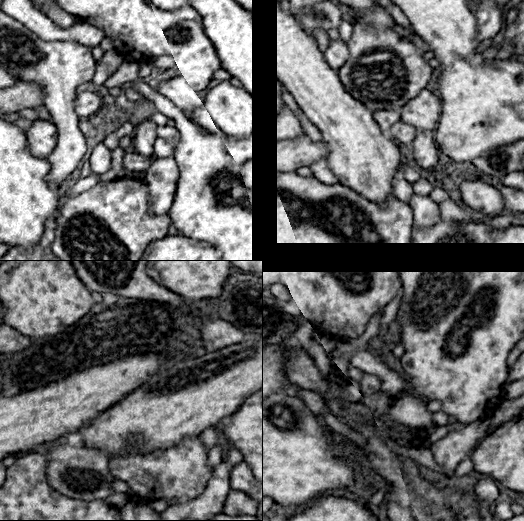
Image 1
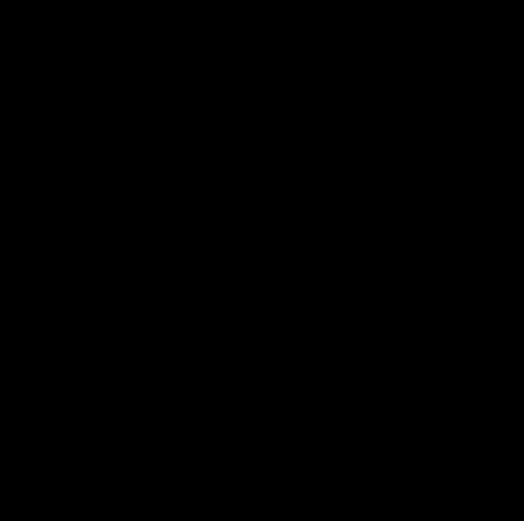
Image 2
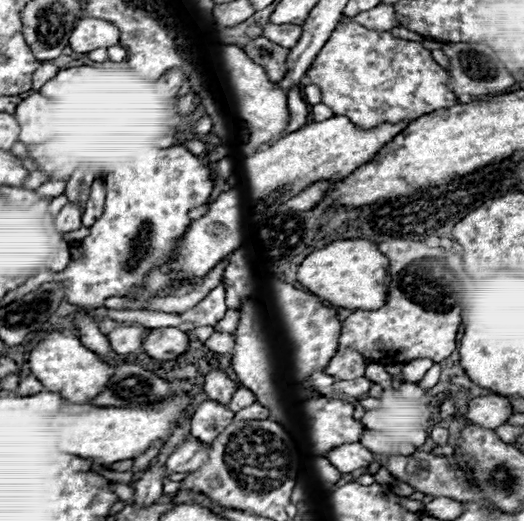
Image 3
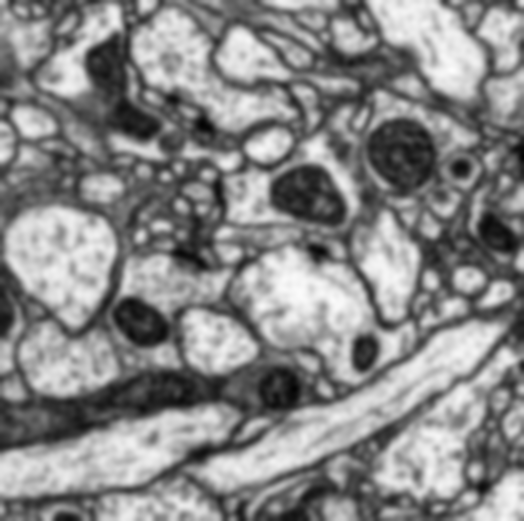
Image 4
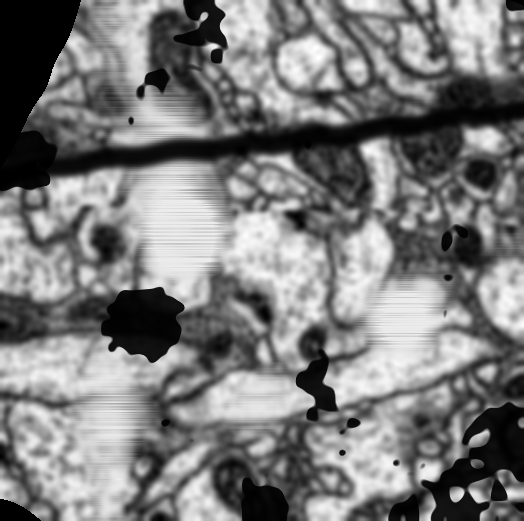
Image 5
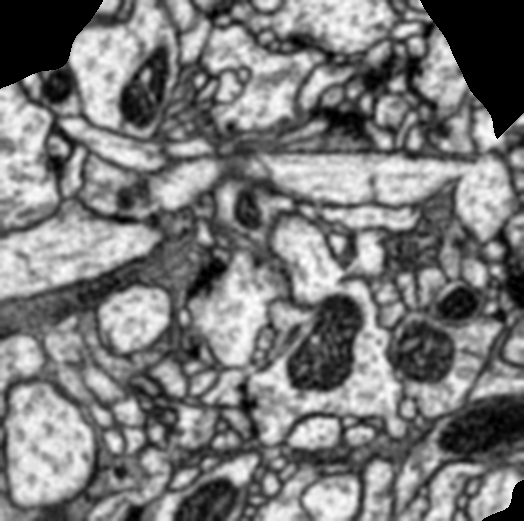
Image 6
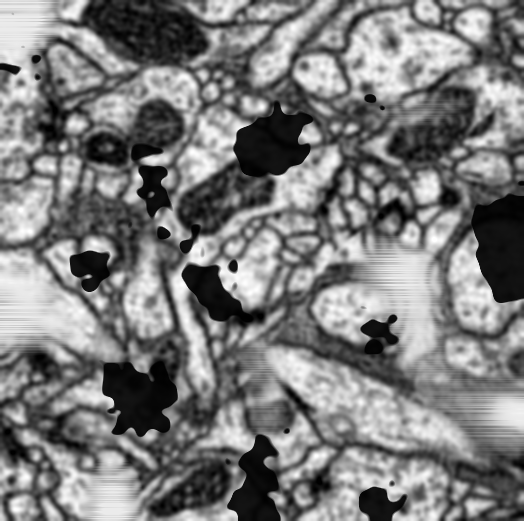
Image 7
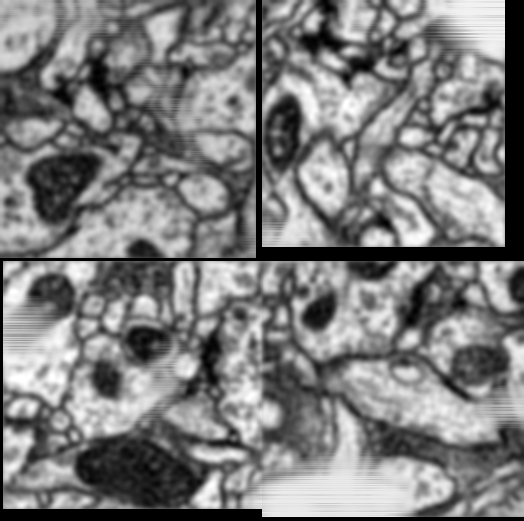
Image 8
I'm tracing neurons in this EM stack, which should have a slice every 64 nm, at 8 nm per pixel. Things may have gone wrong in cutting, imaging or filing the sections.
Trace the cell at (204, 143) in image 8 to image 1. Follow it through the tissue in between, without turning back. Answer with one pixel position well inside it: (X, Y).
(233, 110)

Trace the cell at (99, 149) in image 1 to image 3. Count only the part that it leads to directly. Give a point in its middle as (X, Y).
(432, 376)

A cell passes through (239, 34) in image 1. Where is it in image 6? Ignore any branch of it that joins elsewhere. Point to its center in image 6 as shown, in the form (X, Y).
(316, 276)

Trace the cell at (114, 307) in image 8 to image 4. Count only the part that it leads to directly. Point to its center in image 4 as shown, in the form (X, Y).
(428, 226)

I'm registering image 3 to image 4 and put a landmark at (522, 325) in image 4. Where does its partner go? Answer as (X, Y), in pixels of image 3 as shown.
(99, 312)

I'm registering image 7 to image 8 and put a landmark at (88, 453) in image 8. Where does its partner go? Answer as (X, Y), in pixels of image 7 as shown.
(188, 52)

